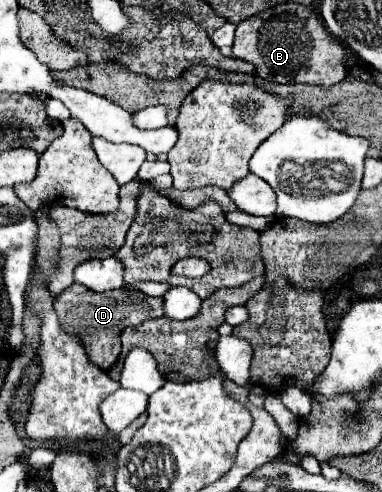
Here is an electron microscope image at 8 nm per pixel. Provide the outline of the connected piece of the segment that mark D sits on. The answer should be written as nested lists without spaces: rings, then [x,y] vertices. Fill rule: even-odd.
[[[74,282],[54,298],[54,310],[58,314],[60,326],[66,332],[76,332],[82,336],[82,344],[92,364],[96,364],[102,370],[108,370],[112,368],[112,364],[120,354],[120,332],[128,326],[138,326],[146,320],[164,316],[164,298],[148,296],[132,288],[120,288],[120,290],[100,294]]]

